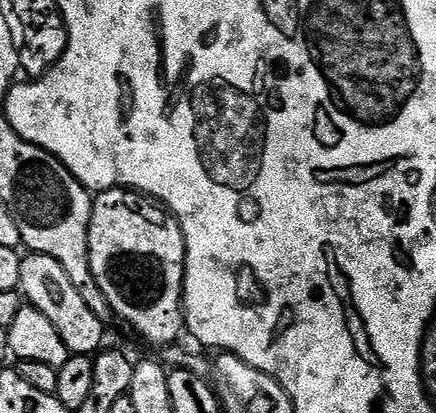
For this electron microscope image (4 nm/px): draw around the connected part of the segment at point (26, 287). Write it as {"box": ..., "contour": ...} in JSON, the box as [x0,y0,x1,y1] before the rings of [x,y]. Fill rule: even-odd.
{"box":[19,253,106,356],"contour":[[[29,253],[22,258],[19,269],[21,286],[19,288],[26,304],[39,309],[51,325],[55,325],[55,333],[63,337],[63,345],[67,345],[70,355],[96,356],[102,350],[101,342],[105,339],[106,324],[91,313],[91,308],[87,306],[87,301],[83,301],[83,296],[75,290],[75,285],[71,285],[71,277],[67,277],[63,265],[55,261],[55,257]]]}

